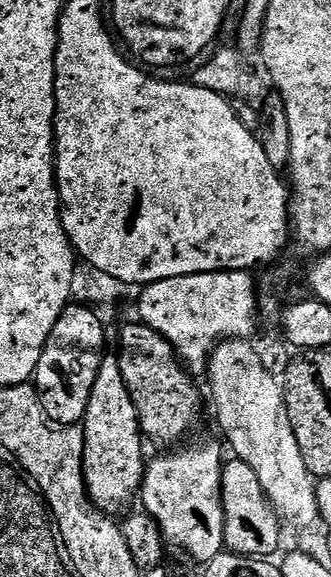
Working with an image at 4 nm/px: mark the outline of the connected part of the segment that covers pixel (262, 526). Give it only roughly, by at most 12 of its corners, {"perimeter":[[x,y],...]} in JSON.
{"perimeter":[[230,459],[222,466],[225,548],[270,559],[283,522],[256,471]]}

